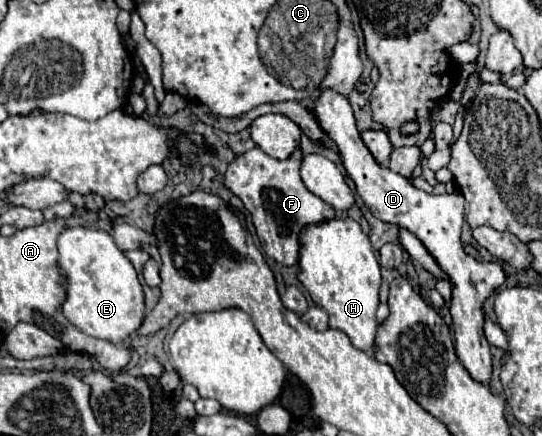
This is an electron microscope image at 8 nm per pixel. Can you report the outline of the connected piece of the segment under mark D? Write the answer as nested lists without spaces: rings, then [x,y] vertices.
[[[323,91],[321,97],[313,103],[313,113],[319,125],[323,127],[323,131],[327,131],[329,139],[339,147],[339,155],[343,159],[347,175],[353,179],[357,193],[361,195],[365,205],[371,209],[371,213],[381,221],[399,225],[403,229],[409,229],[413,235],[417,235],[421,243],[427,247],[427,251],[433,255],[441,271],[447,275],[451,283],[449,309],[451,309],[451,317],[455,325],[453,331],[455,331],[457,357],[475,381],[481,381],[483,385],[487,385],[491,379],[491,345],[483,335],[483,321],[485,321],[483,303],[495,291],[495,287],[505,283],[507,273],[495,261],[491,263],[477,261],[475,257],[465,253],[461,241],[465,205],[463,195],[425,193],[417,189],[407,177],[393,173],[385,165],[379,165],[373,159],[371,151],[361,141],[361,135],[355,127],[351,105],[343,95],[335,91]]]

